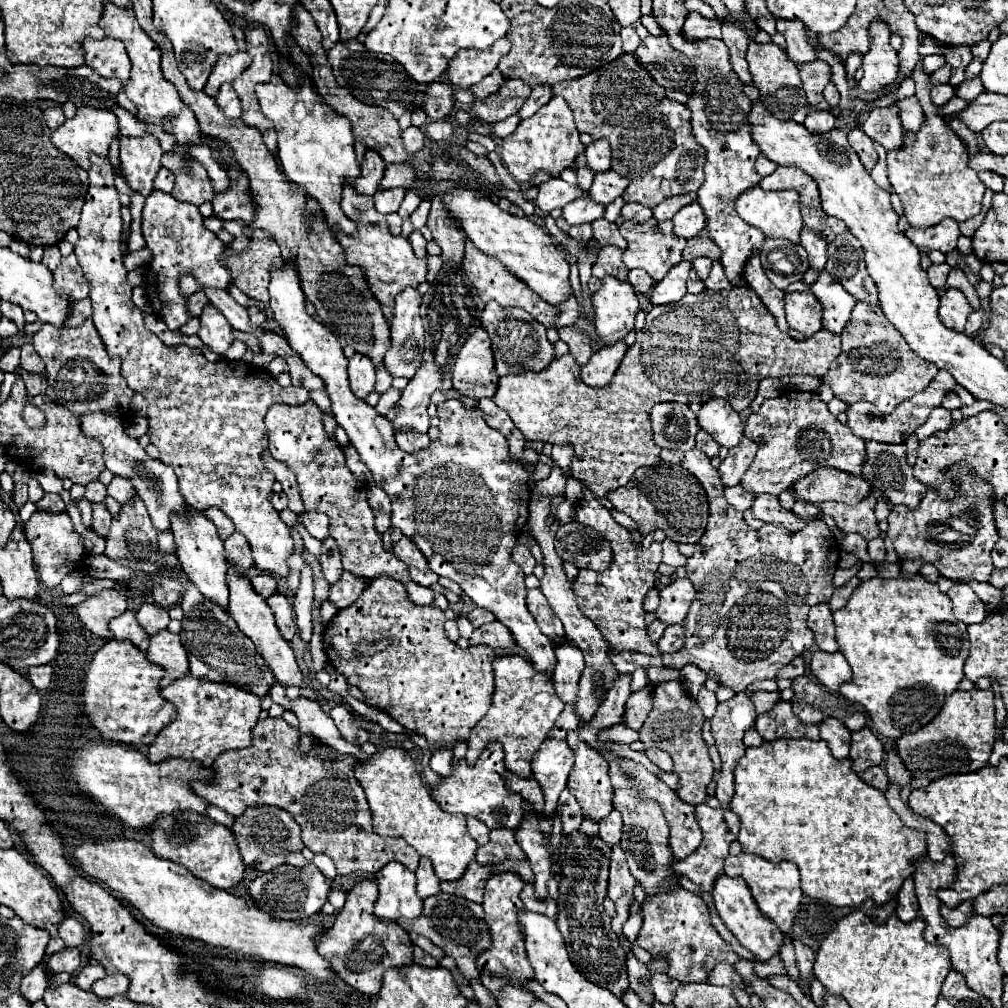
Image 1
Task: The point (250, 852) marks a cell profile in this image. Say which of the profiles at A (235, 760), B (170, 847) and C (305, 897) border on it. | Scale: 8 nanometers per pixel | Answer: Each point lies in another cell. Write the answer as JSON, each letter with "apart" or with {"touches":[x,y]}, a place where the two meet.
{"A":{"touches":[285,811]},"B":{"touches":[239,849]},"C":{"touches":[271,870]}}

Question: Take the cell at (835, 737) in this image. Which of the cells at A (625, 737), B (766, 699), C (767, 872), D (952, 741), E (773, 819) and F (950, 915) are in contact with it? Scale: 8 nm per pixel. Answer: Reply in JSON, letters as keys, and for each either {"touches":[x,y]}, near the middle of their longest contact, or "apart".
{"A":"apart","B":"apart","C":"apart","D":"apart","E":{"touches":[831,752]},"F":"apart"}

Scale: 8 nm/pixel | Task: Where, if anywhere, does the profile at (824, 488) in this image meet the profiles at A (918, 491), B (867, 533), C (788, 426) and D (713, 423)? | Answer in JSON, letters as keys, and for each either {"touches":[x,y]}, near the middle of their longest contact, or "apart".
{"A":{"touches":[868,482]},"B":{"touches":[846,502]},"C":{"touches":[827,466]},"D":"apart"}

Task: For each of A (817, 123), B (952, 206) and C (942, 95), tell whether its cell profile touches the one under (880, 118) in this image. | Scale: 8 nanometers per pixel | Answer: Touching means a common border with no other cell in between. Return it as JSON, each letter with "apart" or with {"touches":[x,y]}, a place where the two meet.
{"A":"apart","B":{"touches":[900,145]},"C":"apart"}

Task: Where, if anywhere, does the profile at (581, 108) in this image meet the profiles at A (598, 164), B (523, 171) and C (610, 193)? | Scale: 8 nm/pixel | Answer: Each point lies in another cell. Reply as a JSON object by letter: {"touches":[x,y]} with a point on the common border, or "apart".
{"A":{"touches":[610,148]},"B":{"touches":[570,110]},"C":{"touches":[622,176]}}

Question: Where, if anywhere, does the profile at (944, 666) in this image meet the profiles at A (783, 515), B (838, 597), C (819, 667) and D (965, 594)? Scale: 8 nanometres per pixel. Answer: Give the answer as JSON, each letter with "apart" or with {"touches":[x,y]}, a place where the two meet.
{"A":"apart","B":{"touches":[848,599]},"C":{"touches":[849,667]},"D":{"touches":[952,613]}}

